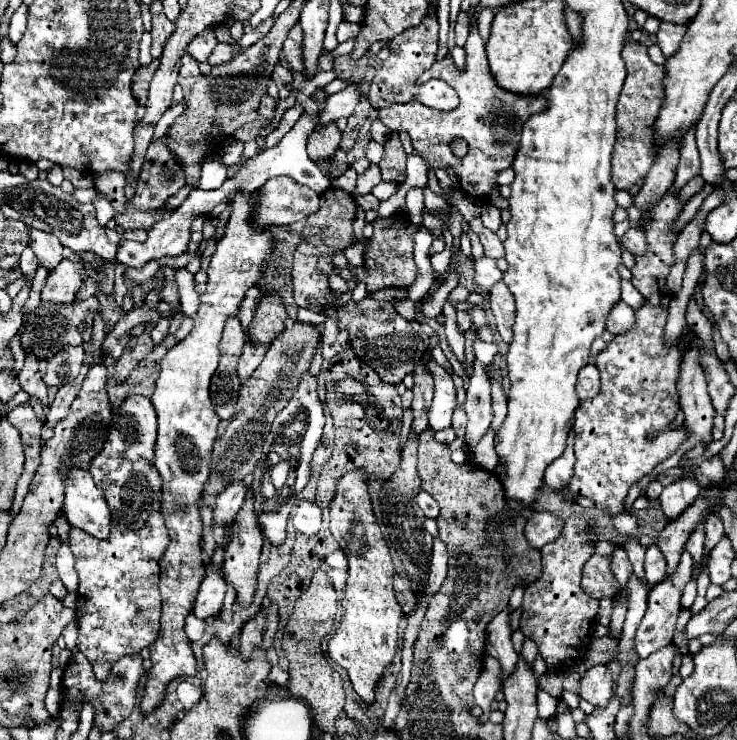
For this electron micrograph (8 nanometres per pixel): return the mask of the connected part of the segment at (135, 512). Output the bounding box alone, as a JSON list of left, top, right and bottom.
[69,395,169,681]

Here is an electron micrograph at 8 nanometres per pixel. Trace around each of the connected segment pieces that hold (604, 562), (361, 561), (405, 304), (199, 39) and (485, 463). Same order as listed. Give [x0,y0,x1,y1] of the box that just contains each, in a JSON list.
[[581,555,615,599],[321,469,401,703],[393,299,415,321],[187,29,219,61],[473,429,497,471]]

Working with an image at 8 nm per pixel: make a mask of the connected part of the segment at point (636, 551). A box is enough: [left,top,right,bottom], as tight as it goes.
[623,539,647,587]

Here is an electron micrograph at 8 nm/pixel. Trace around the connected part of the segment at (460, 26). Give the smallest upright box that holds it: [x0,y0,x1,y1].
[455,11,469,45]

